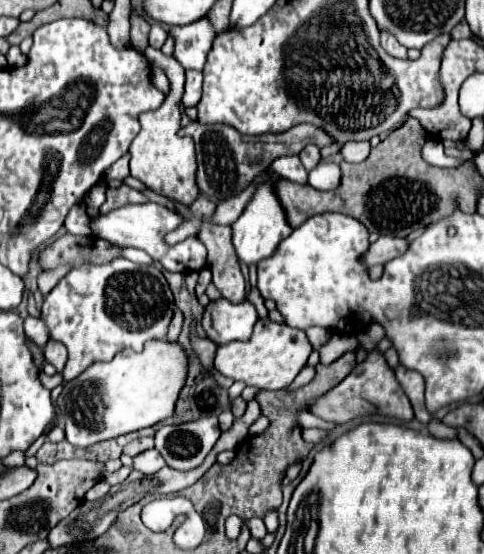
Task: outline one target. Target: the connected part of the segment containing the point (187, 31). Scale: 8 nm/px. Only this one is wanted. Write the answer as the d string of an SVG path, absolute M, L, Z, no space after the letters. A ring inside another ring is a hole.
M207 17L195 21L195 23L183 25L183 27L173 27L169 33L175 37L173 57L185 69L203 71L205 61L207 61L207 53L211 49L213 39L215 39L215 31L209 25Z

